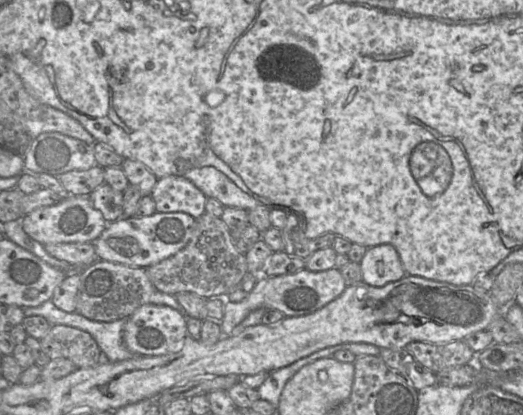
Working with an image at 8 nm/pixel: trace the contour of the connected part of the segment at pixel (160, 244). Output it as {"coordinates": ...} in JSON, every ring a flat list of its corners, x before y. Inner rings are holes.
{"coordinates":[[155,212,145,217,121,217,108,223,93,243,99,260,132,267,148,268,183,249,190,241,195,219,185,212]]}

